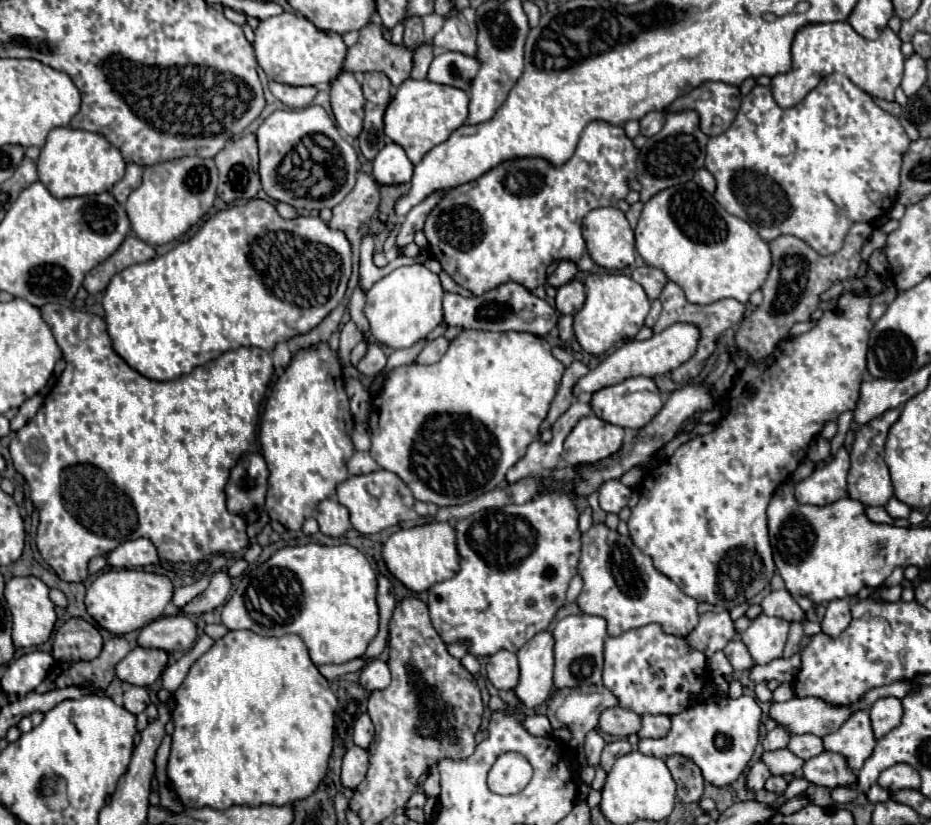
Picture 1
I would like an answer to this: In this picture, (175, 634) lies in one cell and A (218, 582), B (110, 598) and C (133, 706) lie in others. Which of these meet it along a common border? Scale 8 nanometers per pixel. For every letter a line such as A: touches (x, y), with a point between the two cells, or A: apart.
A: touches (188, 615)
B: touches (150, 622)
C: apart

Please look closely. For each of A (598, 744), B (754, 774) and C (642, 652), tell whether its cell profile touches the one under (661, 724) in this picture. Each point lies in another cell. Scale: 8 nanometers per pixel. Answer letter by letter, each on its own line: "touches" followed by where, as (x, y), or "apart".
A: apart
B: apart
C: touches (655, 714)

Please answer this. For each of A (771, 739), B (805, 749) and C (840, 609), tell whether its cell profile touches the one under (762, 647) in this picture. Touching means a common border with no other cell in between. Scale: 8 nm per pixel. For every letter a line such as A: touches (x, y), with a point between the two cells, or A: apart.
A: apart
B: apart
C: apart

